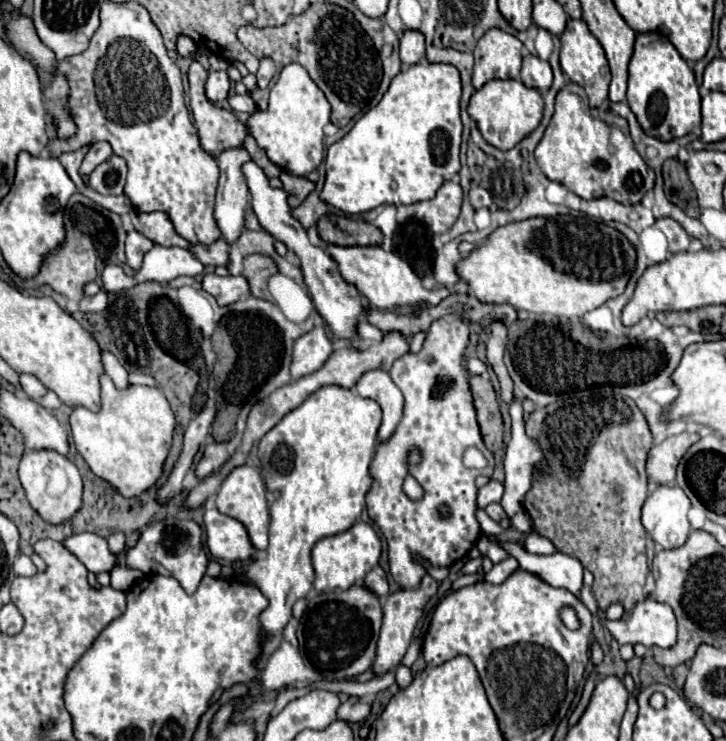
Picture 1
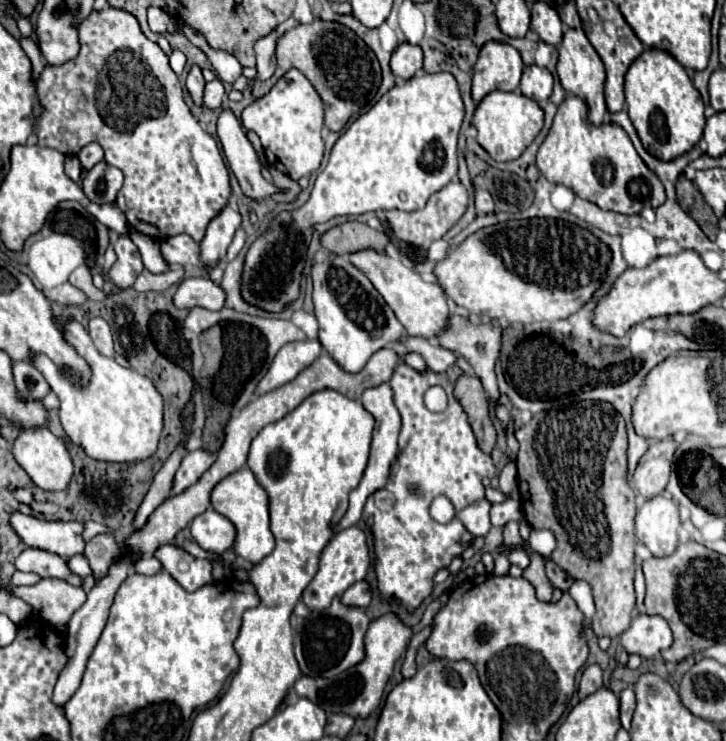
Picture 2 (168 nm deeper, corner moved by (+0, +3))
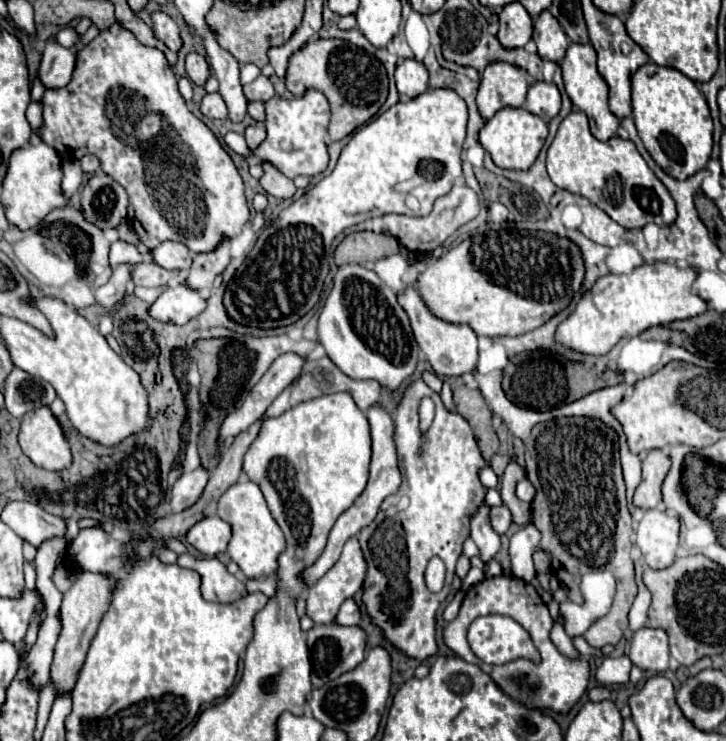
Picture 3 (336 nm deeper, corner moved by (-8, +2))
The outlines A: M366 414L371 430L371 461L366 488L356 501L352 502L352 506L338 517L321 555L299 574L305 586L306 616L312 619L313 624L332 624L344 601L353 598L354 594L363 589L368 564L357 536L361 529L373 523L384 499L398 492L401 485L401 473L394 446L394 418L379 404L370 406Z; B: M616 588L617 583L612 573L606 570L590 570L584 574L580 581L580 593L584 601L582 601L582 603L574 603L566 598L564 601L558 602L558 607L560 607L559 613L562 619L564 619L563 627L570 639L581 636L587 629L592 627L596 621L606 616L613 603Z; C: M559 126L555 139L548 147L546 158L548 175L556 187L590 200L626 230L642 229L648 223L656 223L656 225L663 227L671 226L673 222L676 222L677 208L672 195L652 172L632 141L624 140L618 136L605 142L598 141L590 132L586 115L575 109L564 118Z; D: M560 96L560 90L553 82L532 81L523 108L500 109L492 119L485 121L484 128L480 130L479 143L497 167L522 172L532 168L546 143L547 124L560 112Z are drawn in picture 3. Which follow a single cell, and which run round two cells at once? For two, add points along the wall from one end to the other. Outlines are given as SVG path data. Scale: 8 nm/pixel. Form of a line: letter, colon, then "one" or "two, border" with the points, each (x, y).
A: two, border (356, 536), (352, 536), (343, 545), (341, 553), (332, 566), (305, 591)
B: one
C: one
D: two, border (523, 108), (540, 116), (547, 123)

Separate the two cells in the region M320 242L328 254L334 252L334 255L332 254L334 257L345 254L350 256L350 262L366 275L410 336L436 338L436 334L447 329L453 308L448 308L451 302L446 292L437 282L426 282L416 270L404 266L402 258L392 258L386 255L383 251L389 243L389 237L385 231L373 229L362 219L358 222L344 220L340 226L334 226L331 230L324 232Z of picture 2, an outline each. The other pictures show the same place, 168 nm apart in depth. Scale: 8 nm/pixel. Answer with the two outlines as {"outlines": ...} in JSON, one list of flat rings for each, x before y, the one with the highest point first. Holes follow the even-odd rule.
{"outlines":[[[362,219,358,222,344,220,340,226,334,226,331,230,324,232,320,242,328,254,334,252,332,256,336,257,368,248,383,252,389,243,389,237,385,231,373,229]],[[373,248,359,250,350,253,349,256,353,266,366,275,410,336,436,338,436,334,447,329,453,308,448,308,448,305,451,306,451,302,440,284,424,281,416,270,404,266,402,258,392,258]]]}

